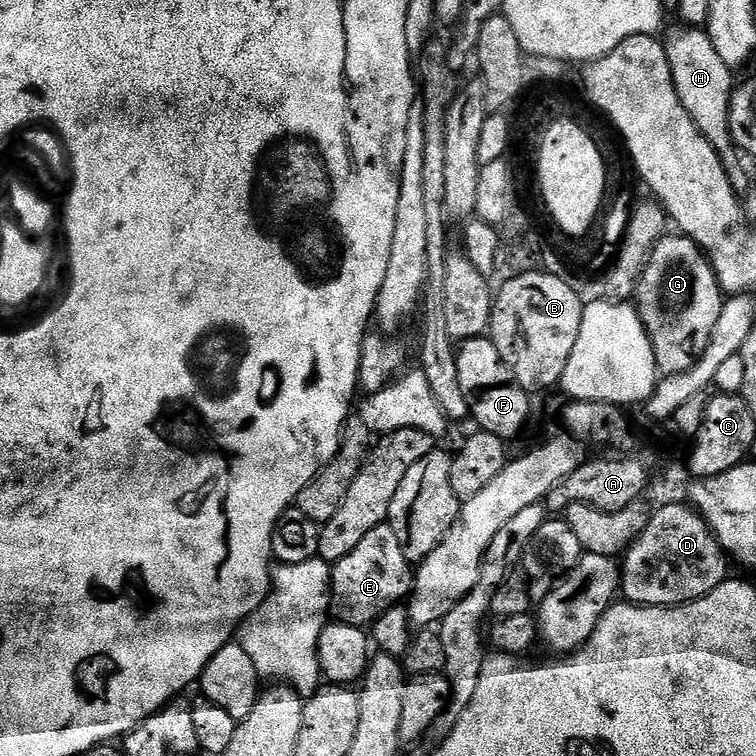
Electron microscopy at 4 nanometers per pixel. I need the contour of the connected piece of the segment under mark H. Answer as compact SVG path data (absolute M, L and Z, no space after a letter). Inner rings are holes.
M684 26L681 29L681 32L674 33L669 40L663 41L680 104L690 114L700 133L708 139L710 146L714 146L730 178L730 186L734 186L737 194L744 194L751 186L752 180L740 161L742 156L732 141L732 128L728 124L728 110L734 104L733 69L728 68L726 62L722 62L722 57L719 56L718 50L714 50L714 42L710 42L704 28Z

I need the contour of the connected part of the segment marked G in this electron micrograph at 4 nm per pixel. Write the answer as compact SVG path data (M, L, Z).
M665 234L654 246L634 297L634 304L639 309L641 320L652 339L657 366L664 376L676 376L679 372L689 372L697 359L703 356L708 349L710 334L718 322L725 301L713 261L689 236L675 235Z

